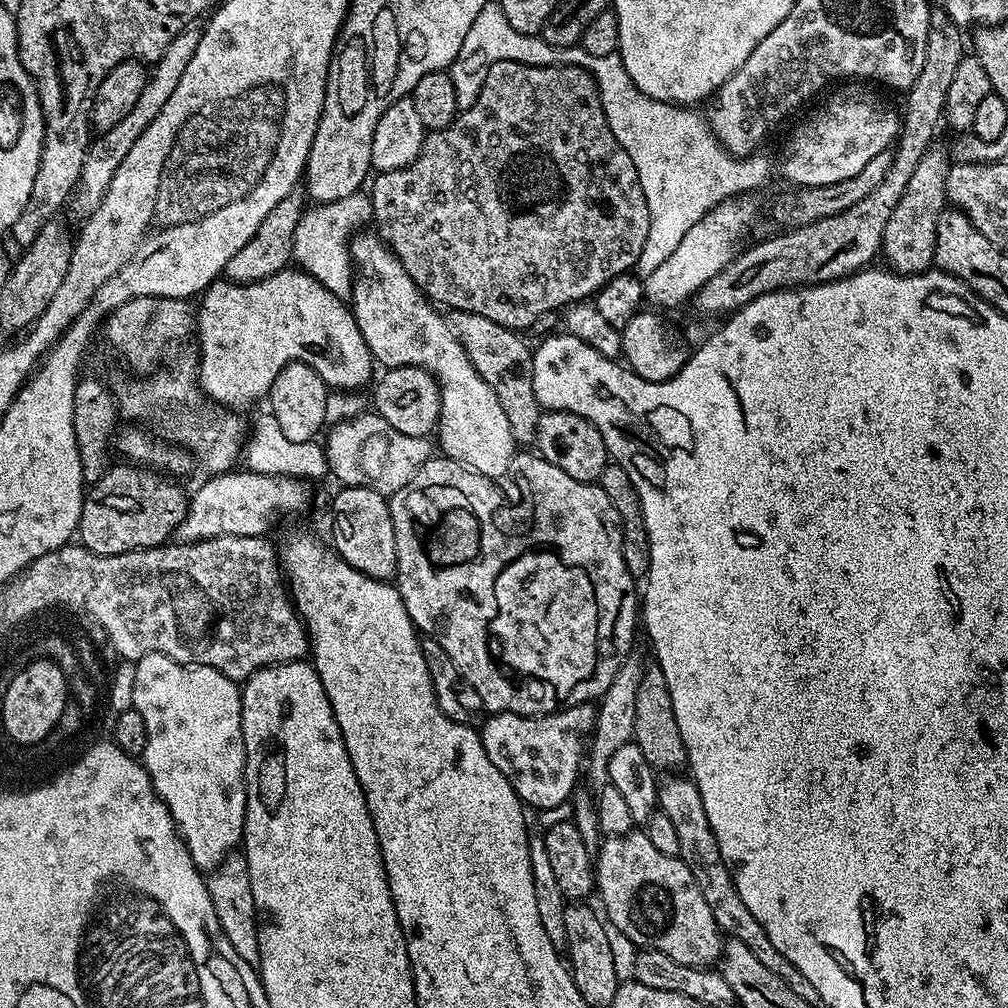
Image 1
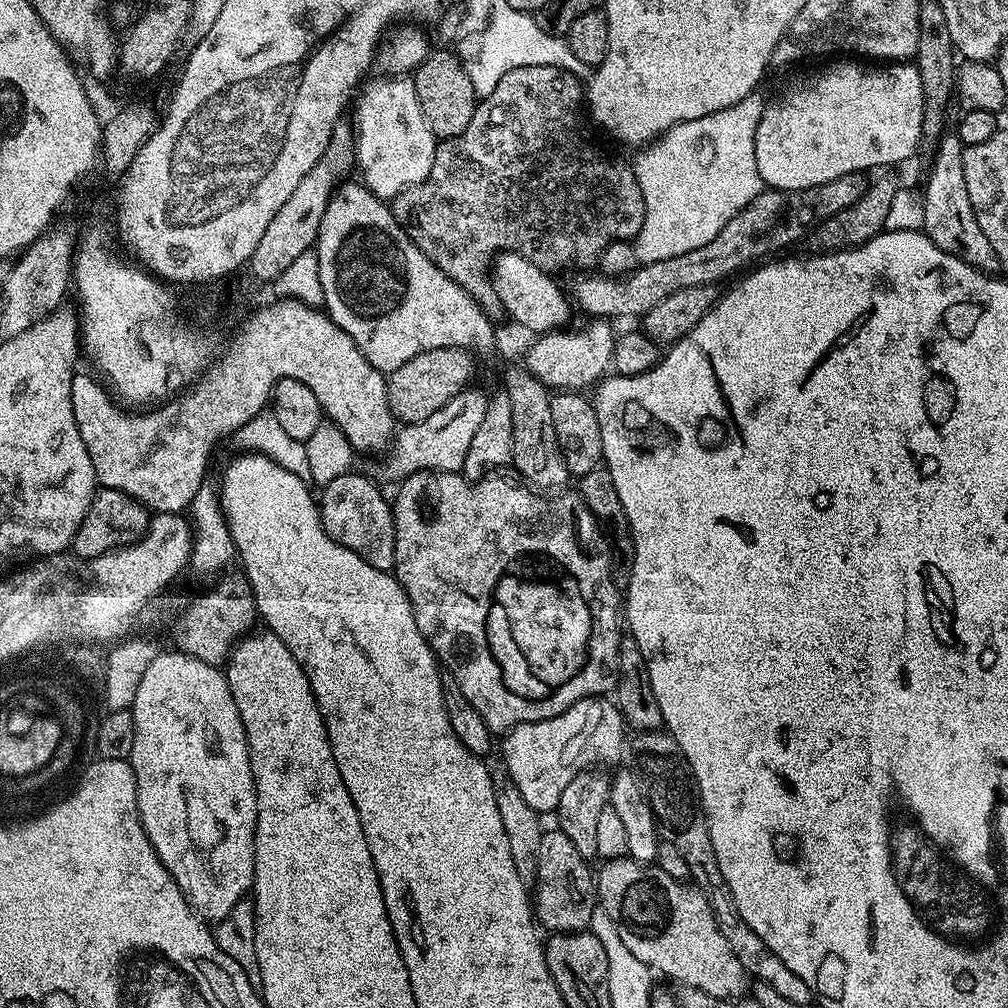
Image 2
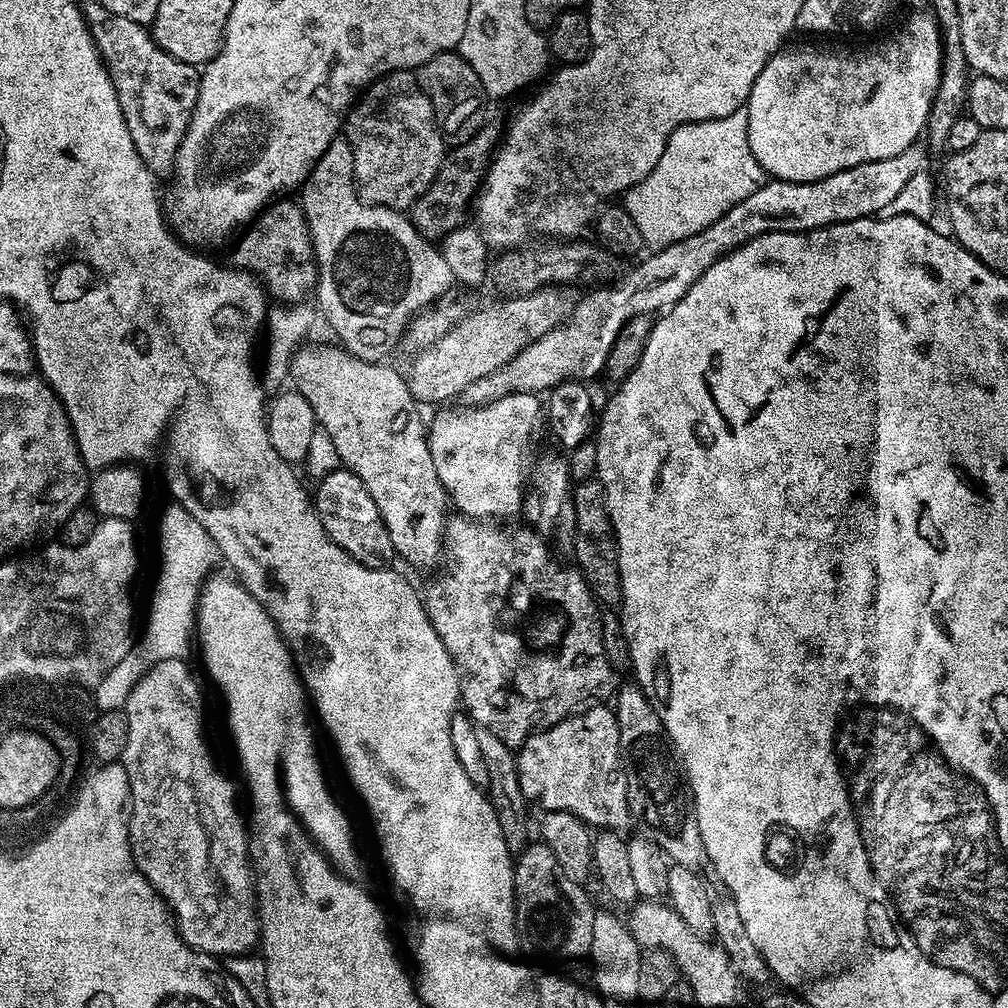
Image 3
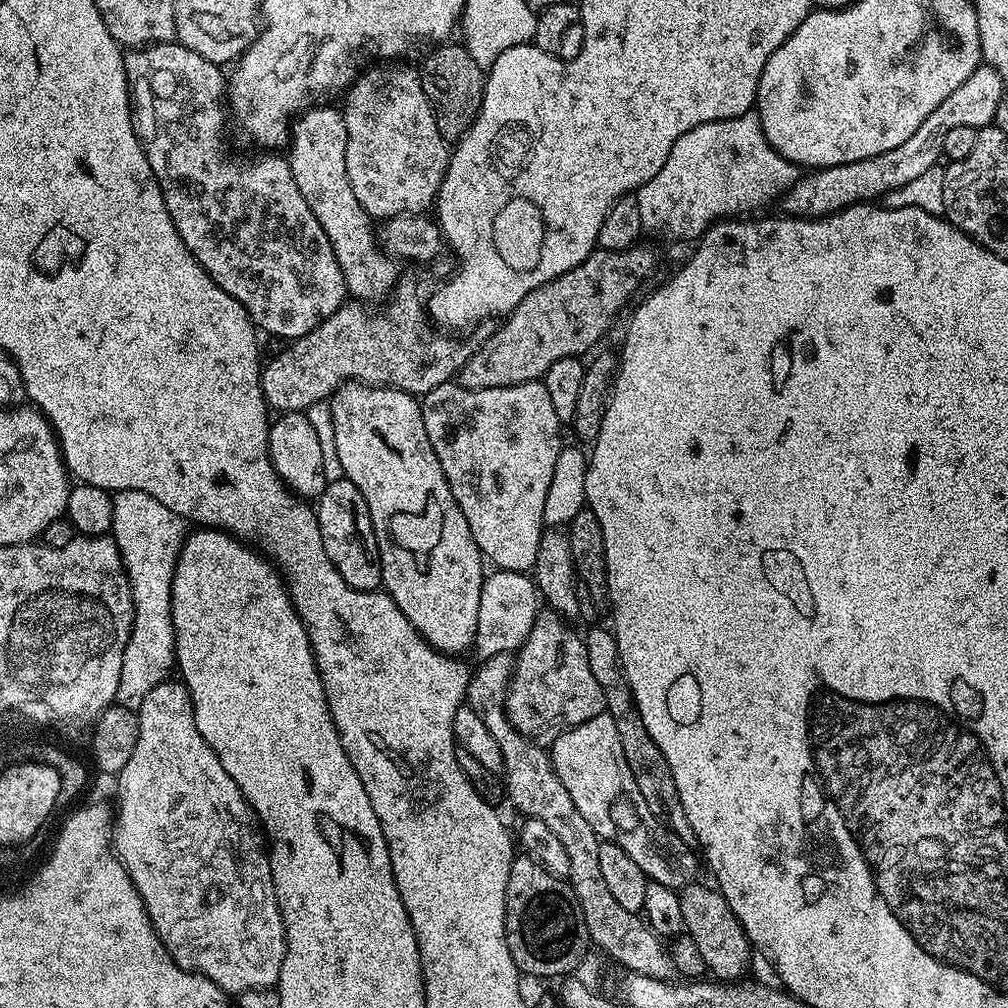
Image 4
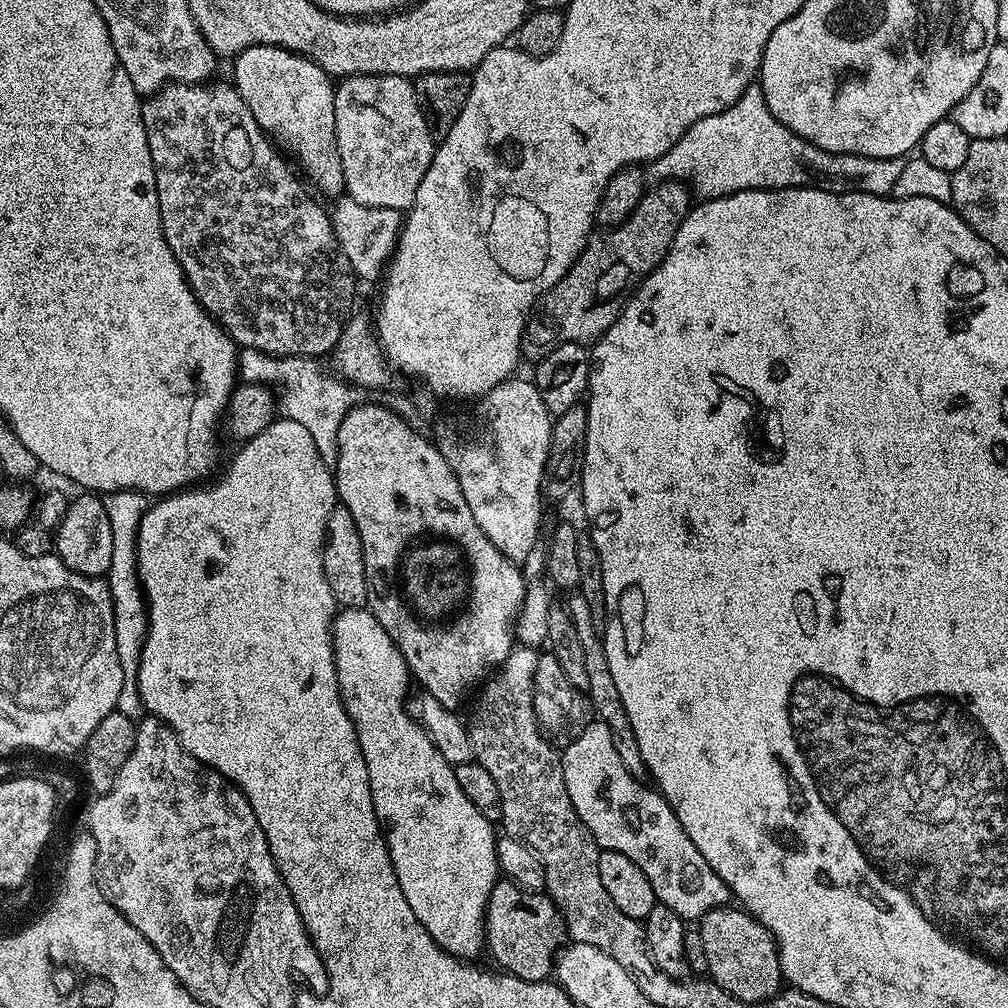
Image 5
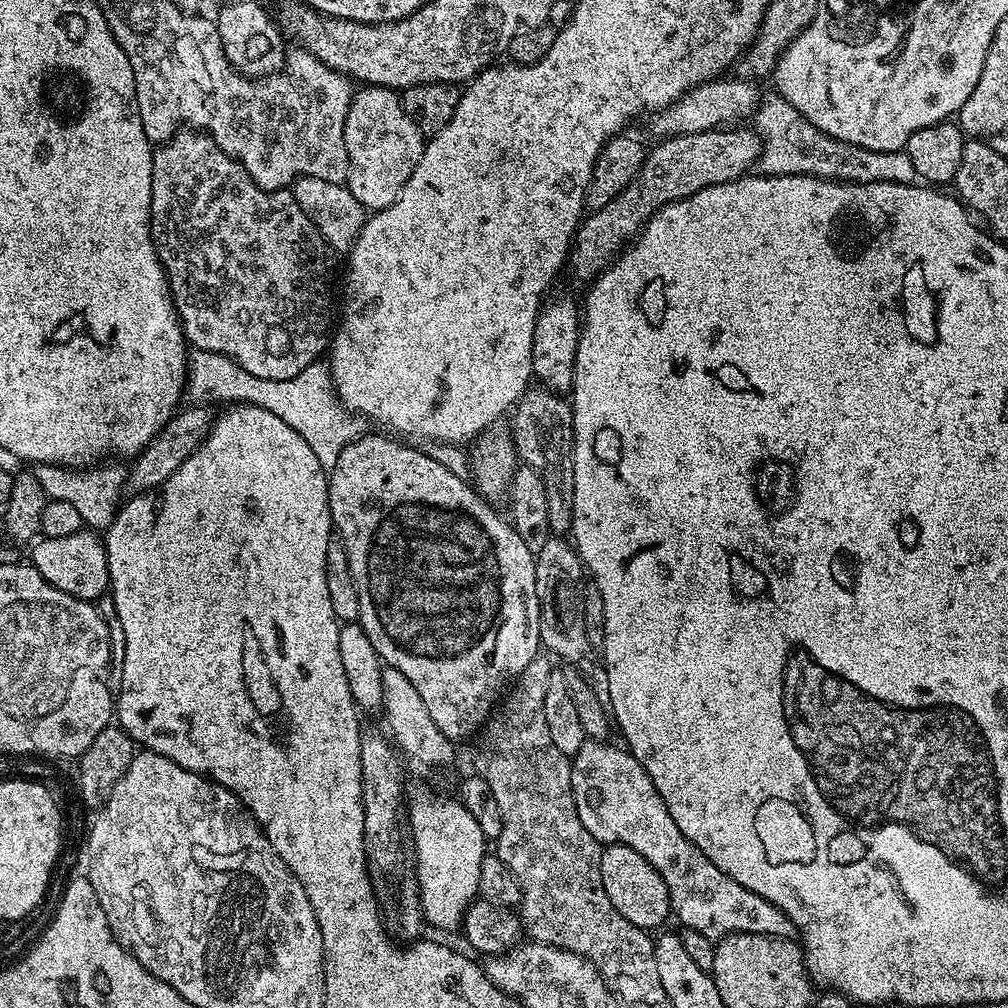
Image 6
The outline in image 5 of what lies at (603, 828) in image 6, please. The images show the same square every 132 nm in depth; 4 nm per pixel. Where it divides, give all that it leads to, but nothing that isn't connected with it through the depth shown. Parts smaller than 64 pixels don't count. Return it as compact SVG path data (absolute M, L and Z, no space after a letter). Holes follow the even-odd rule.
M599 718L589 722L582 734L562 749L560 761L562 778L578 818L582 818L601 849L626 854L630 862L642 866L642 874L650 878L659 903L686 922L699 921L710 910L729 903L728 884L718 878L698 846L690 842L676 811L659 791L643 788L641 781L626 770L626 762L622 762L622 754L614 747L614 737L606 722Z

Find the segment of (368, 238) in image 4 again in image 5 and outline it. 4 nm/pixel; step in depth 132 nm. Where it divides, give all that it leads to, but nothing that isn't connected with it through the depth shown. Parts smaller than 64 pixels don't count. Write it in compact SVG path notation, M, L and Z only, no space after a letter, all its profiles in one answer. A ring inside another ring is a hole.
M252 44L239 52L231 64L231 79L236 93L246 102L246 106L250 106L250 114L254 114L260 127L276 131L275 139L280 139L296 155L301 168L299 171L316 183L317 193L325 192L331 198L339 197L344 192L344 175L334 134L336 90L333 77L307 56L290 52L277 44Z

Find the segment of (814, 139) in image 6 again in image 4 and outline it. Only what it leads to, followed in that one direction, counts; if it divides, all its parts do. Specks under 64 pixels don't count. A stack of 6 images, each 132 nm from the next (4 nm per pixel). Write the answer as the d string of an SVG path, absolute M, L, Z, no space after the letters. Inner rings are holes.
M755 111L744 112L740 116L735 116L729 120L715 120L714 122L706 122L702 126L694 126L694 130L686 130L686 134L682 134L682 138L678 138L678 142L674 142L674 146L670 150L670 158L666 158L666 162L662 162L662 170L658 170L658 174L654 174L654 178L650 178L650 182L646 182L641 188L636 189L634 195L638 202L638 211L642 214L642 222L645 229L650 233L657 232L660 236L665 236L666 239L672 240L692 240L691 242L699 241L706 229L711 224L715 224L717 220L725 218L736 218L747 208L760 208L763 204L779 201L780 197L785 192L796 185L796 181L802 175L801 169L797 165L792 164L782 154L778 154L778 150L774 150L774 146L770 146L770 142L766 142L766 134L762 132L762 122Z

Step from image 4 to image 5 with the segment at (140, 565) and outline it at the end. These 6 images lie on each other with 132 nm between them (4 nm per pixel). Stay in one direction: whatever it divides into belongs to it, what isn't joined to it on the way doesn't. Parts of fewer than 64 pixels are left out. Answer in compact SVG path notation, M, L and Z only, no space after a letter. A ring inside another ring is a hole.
M120 489L107 493L103 497L106 514L110 519L110 530L113 533L113 557L106 573L106 583L111 592L114 606L115 653L118 654L119 665L122 666L124 680L122 691L116 703L117 711L127 717L137 719L143 713L143 704L137 688L137 670L140 665L141 648L145 634L148 633L147 601L140 585L140 577L136 572L135 542L140 517L148 507L143 493L132 489Z

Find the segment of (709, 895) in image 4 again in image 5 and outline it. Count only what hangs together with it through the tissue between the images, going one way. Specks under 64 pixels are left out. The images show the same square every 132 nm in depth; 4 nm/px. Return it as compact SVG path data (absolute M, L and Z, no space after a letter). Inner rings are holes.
M739 906L715 908L700 917L698 927L702 946L706 949L707 975L715 984L722 986L722 990L753 1006L781 991L782 973L776 939L750 912Z

